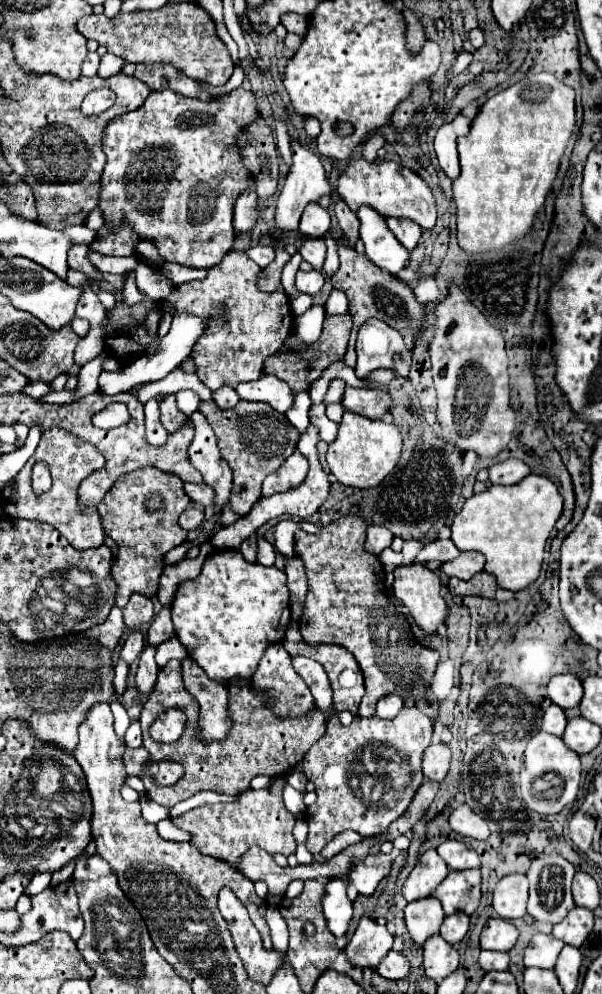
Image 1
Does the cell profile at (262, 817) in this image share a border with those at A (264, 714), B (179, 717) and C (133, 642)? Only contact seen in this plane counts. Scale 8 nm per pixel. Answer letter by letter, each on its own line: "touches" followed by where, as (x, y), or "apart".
A: touches (278, 775)
B: apart
C: apart

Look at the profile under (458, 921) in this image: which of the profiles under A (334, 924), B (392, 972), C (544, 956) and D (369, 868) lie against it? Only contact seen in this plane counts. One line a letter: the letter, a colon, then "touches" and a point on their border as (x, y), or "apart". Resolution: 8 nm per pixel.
A: apart
B: apart
C: apart
D: apart

